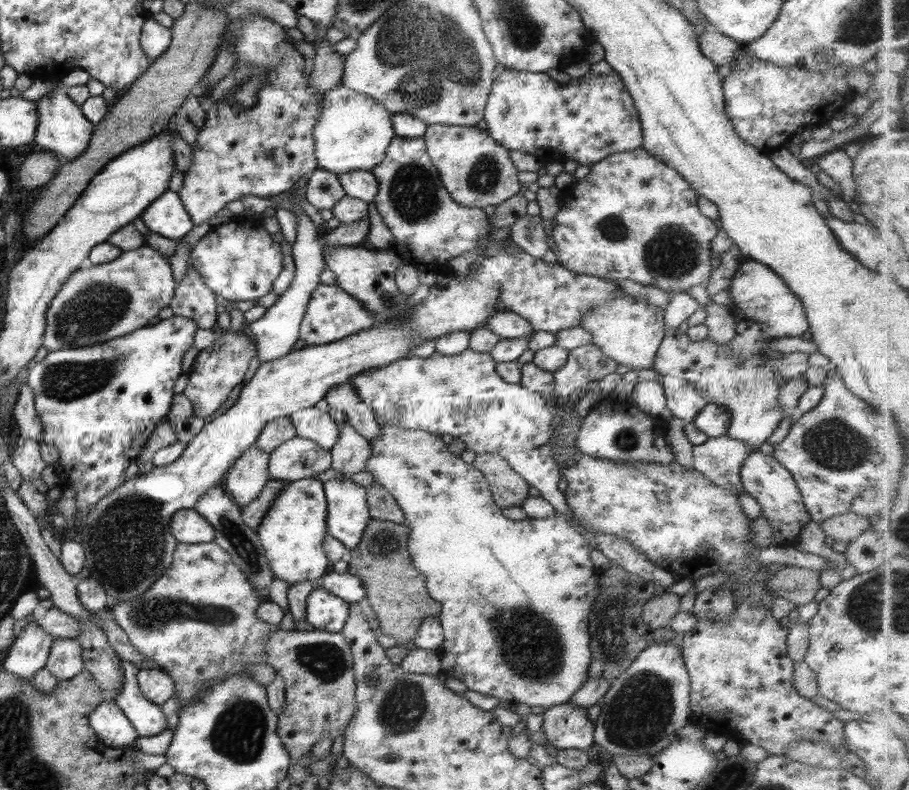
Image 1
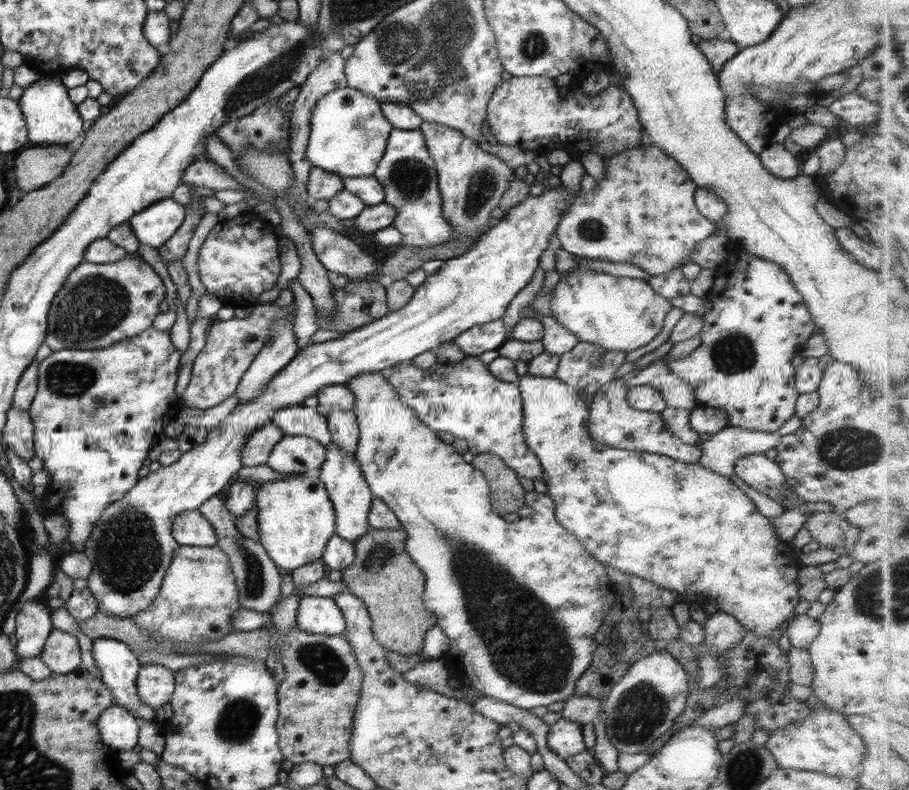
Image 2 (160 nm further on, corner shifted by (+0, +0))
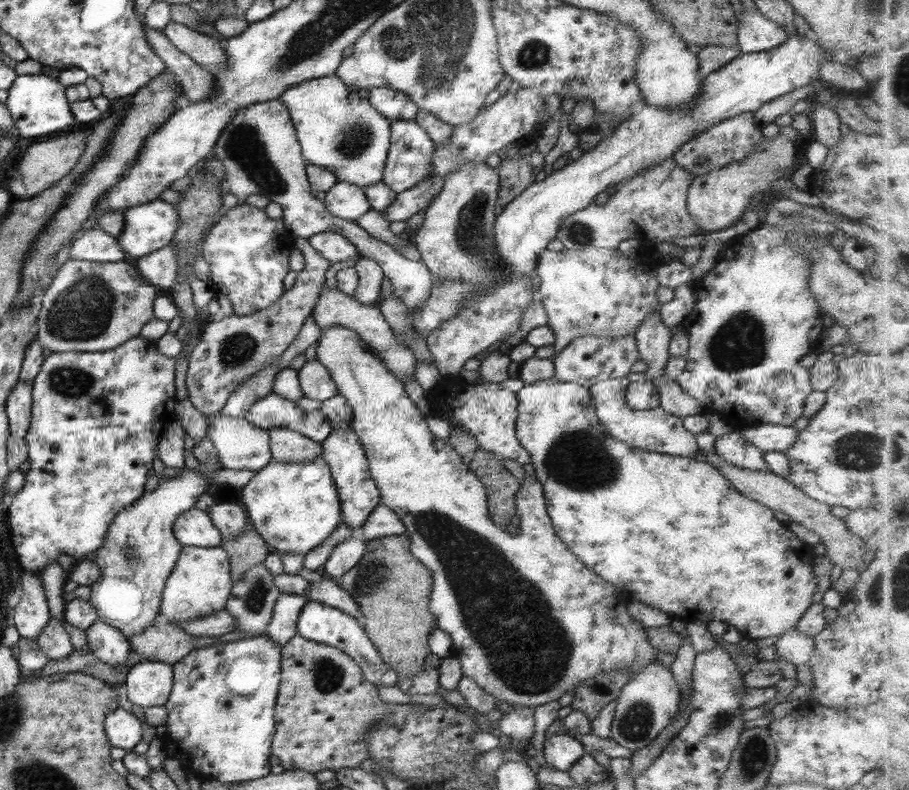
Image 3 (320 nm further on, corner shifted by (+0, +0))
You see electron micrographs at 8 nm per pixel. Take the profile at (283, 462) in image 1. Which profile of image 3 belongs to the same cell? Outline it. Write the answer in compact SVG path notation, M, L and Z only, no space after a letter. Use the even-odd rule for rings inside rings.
M281 427L266 431L271 458L277 462L308 461L322 452L319 443L305 438L301 433Z

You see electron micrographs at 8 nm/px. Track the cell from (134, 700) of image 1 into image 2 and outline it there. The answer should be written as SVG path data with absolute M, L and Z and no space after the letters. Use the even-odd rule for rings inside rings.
M96 638L92 640L92 658L94 660L101 680L106 684L114 698L117 705L121 705L127 709L135 718L141 718L145 722L157 722L155 719L155 709L145 706L142 702L138 701L136 697L135 681L137 671L140 667L140 662L129 647L121 641L113 640L112 638Z

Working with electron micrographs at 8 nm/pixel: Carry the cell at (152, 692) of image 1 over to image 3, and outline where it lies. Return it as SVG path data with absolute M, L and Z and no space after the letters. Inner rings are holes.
M142 660L125 675L126 696L129 702L141 706L161 706L168 699L172 687L172 665Z

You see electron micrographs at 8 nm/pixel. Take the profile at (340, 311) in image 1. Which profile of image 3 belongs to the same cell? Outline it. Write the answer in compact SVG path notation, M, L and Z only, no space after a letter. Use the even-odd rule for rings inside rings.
M359 259L354 270L357 274L357 287L351 298L361 304L378 306L374 302L379 300L380 285L384 276L381 268L373 260Z

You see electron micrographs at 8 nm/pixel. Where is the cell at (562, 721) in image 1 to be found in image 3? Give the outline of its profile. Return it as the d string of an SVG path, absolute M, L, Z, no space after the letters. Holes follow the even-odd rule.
M557 733L545 738L543 758L553 771L566 772L583 756L584 749L579 740Z

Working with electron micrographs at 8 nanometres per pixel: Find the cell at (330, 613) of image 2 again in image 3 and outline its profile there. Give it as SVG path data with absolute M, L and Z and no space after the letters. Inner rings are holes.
M307 600L297 618L296 634L305 640L332 646L344 652L361 669L363 678L367 682L376 686L396 684L396 674L381 660L374 644L365 634L360 619L349 616L338 608Z

